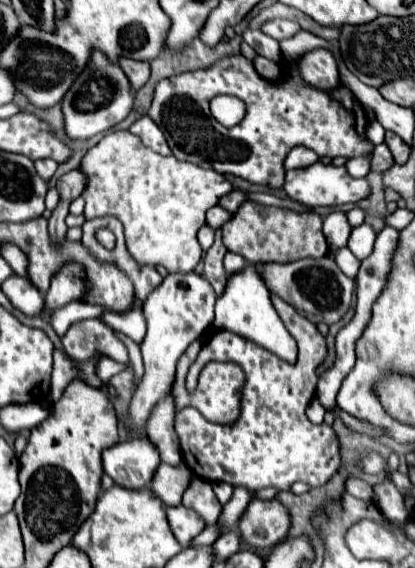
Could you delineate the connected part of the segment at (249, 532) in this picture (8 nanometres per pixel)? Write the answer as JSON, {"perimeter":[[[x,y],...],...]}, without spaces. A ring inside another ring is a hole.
{"perimeter":[[[253,499],[239,519],[239,531],[245,543],[255,549],[271,549],[287,537],[291,517],[279,499]]]}

